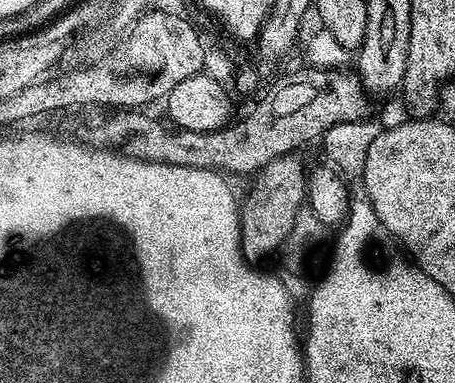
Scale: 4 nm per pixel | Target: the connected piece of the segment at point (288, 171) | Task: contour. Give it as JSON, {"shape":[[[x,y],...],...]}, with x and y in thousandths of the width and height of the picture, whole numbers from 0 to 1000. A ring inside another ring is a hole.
{"shape":[[[651,399],[626,402],[620,413],[596,418],[554,467],[556,488],[534,517],[530,554],[530,661],[549,689],[574,689],[580,674],[615,655],[637,629],[648,587],[644,569],[659,538],[675,527],[675,433],[653,415]]]}

